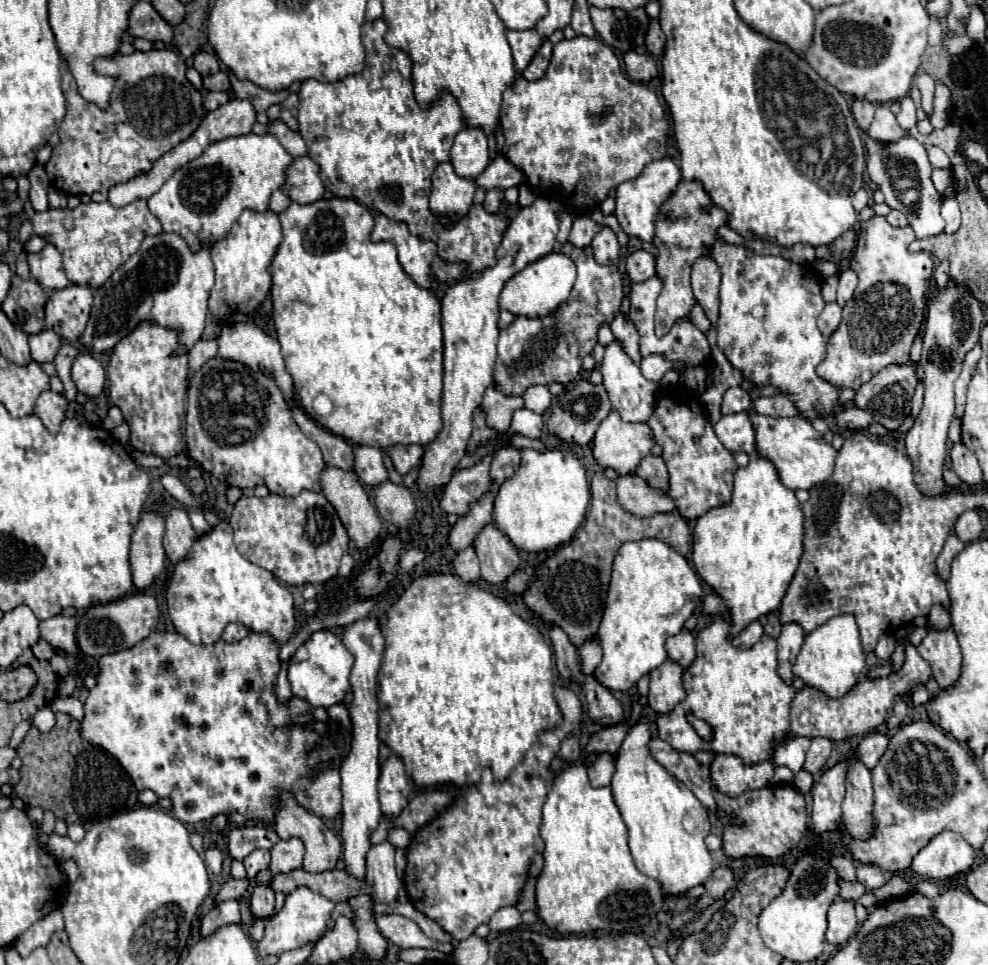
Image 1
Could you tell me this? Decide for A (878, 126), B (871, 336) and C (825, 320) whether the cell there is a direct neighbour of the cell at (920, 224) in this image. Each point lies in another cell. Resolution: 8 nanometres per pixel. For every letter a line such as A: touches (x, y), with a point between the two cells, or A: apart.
A: touches (881, 142)
B: touches (911, 232)
C: apart

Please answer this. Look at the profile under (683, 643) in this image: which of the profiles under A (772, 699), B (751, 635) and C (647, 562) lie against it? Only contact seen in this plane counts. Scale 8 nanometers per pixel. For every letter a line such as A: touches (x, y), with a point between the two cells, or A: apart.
A: touches (695, 651)
B: apart
C: touches (669, 637)

